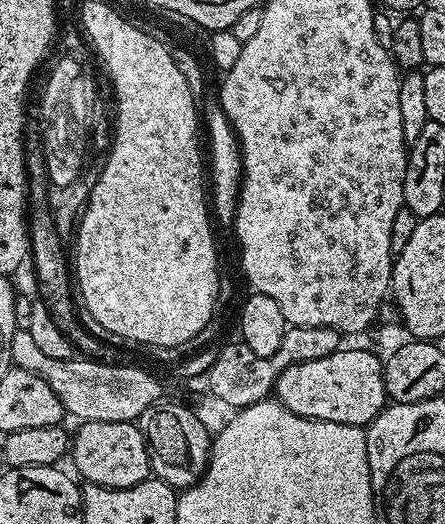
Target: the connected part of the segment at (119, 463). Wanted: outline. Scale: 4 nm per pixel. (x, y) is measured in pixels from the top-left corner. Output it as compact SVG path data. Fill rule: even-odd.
M90 420L79 426L70 439L70 460L76 466L75 474L84 483L96 483L99 487L133 487L149 478L148 441L135 422Z

